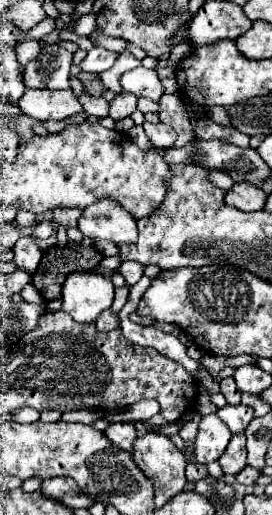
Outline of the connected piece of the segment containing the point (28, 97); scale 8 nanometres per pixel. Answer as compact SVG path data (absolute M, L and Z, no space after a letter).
M26 89L20 99L20 109L38 121L62 121L82 111L74 91L68 89Z

